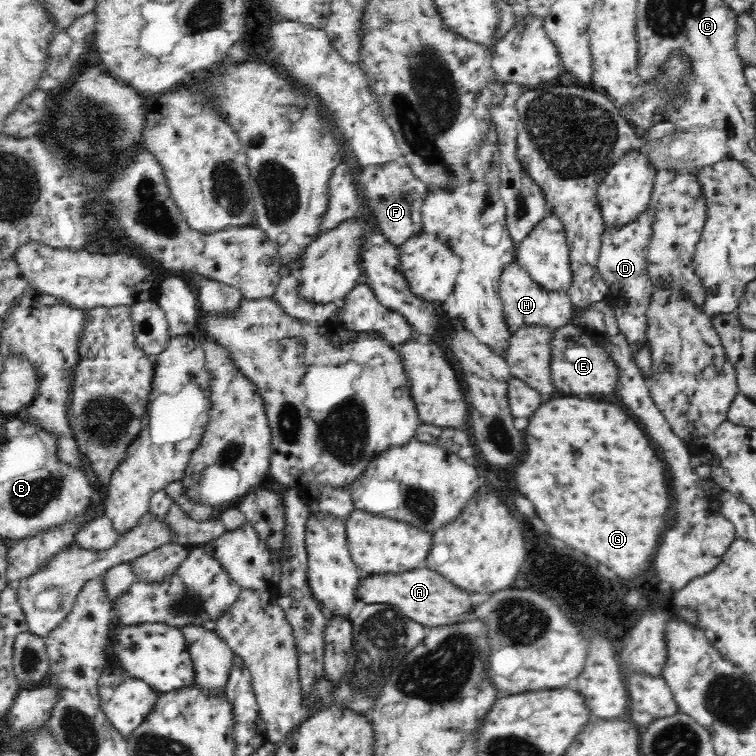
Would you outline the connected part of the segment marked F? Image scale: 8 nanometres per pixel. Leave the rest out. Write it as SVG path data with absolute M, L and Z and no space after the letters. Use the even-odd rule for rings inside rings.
M396 162L384 166L366 166L360 174L360 188L366 194L366 210L374 215L377 230L392 244L400 247L408 238L424 231L422 206L428 196L428 186L408 166L398 166Z

